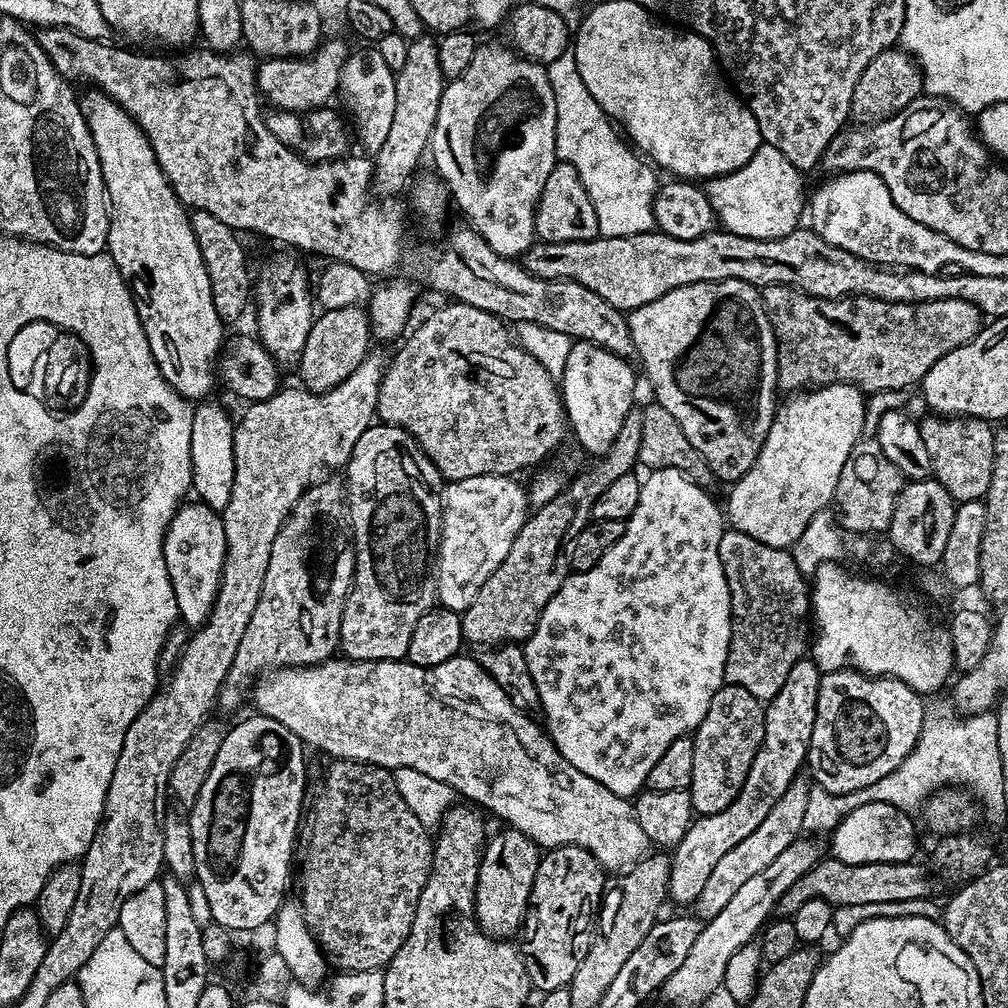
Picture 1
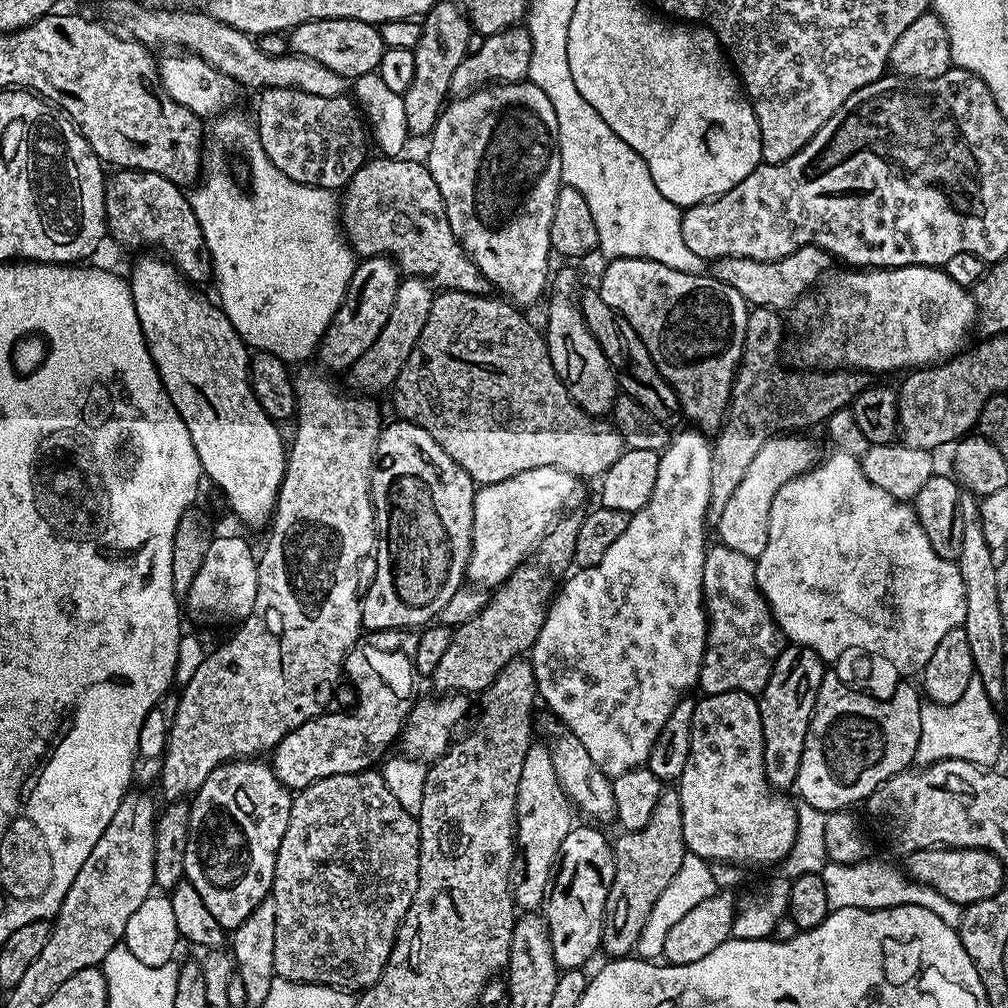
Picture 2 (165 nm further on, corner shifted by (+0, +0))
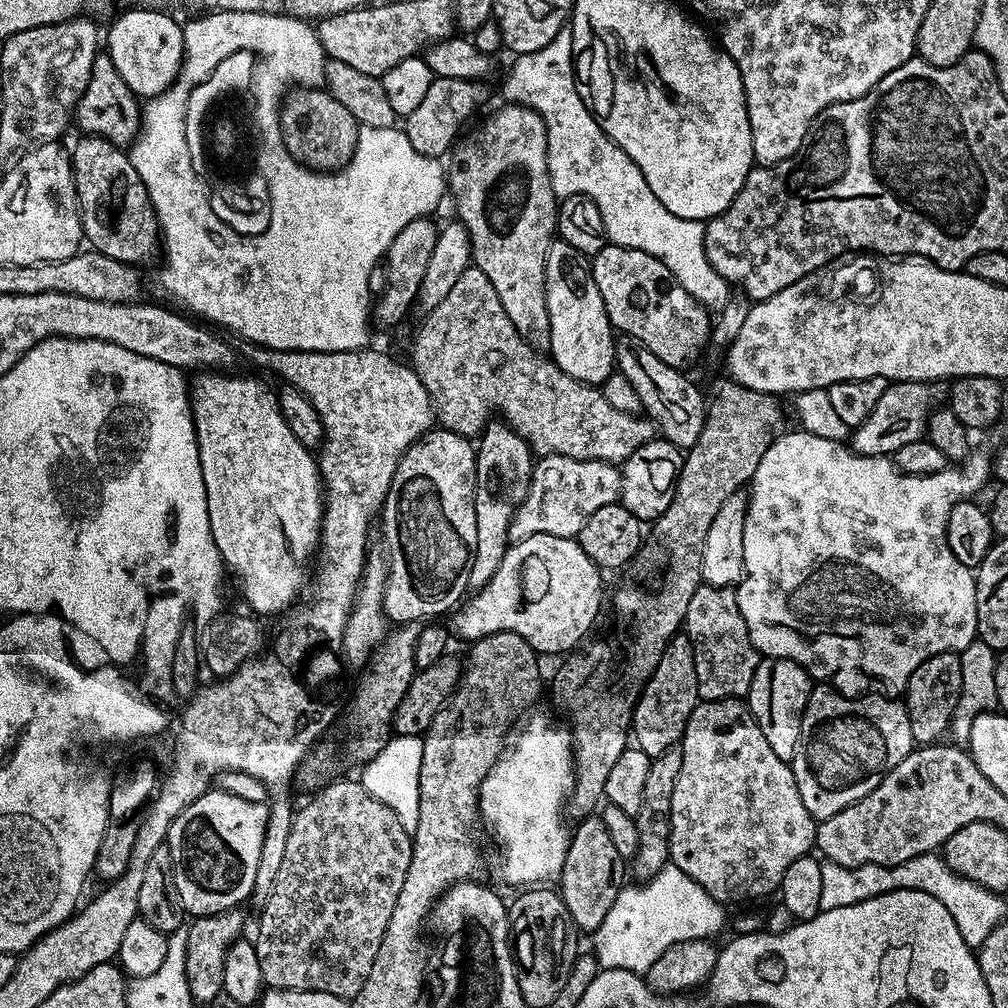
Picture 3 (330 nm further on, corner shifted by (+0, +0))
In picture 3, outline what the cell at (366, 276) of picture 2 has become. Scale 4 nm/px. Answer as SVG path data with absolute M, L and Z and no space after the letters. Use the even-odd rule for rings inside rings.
M420 216L414 222L402 226L398 230L398 238L390 242L388 254L382 261L382 272L384 268L384 293L380 297L375 297L370 308L370 316L380 328L392 328L395 324L400 324L408 316L408 311L414 308L420 295L420 287L426 276L426 266L430 262L430 254L434 251L434 242L438 224L435 219L427 216Z

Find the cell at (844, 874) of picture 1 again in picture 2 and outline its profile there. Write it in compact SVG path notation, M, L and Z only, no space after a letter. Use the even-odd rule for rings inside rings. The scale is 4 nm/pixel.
M923 848L907 853L905 860L908 861L902 864L903 871L912 880L930 886L930 890L938 890L938 894L961 906L982 902L982 898L994 898L994 894L1006 887L1002 862L984 848Z

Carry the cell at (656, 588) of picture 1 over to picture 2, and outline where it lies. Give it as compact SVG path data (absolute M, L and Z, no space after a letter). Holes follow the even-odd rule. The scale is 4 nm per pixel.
M699 430L691 431L677 431L669 439L668 447L660 453L658 482L654 482L654 494L650 494L650 502L646 502L642 510L629 515L626 531L614 541L614 546L610 546L610 550L606 550L602 562L598 562L598 566L573 571L563 581L565 584L561 588L559 585L558 593L549 605L544 625L530 653L539 699L543 703L545 700L548 703L545 704L547 711L559 716L560 721L581 740L582 746L586 746L590 758L594 758L594 766L598 766L602 774L613 778L618 774L626 774L626 770L634 770L647 765L650 750L662 726L666 726L666 718L670 718L674 706L678 706L678 702L691 693L688 691L691 688L695 689L700 683L702 654L708 637L708 613L704 607L704 563L710 547L708 507L710 506L710 466L712 465L713 441Z

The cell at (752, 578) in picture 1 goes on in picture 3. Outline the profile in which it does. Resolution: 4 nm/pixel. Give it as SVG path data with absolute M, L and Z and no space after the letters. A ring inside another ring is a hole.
M701 583L686 606L683 631L694 646L694 674L698 674L698 694L701 701L730 700L747 697L754 670L758 670L761 655L750 642L746 618L738 610L738 598L732 588L719 588Z

